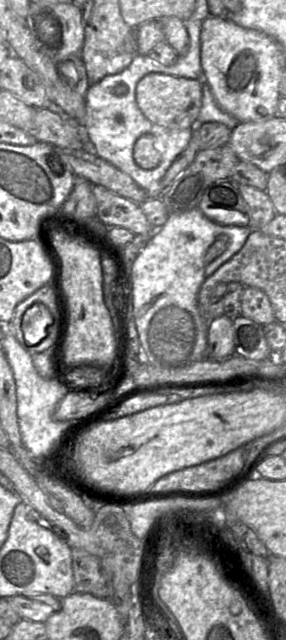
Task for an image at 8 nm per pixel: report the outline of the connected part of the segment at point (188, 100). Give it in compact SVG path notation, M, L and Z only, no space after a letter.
M148 73L136 86L136 102L144 116L157 125L171 129L193 128L202 103L202 86L198 79L164 73Z

